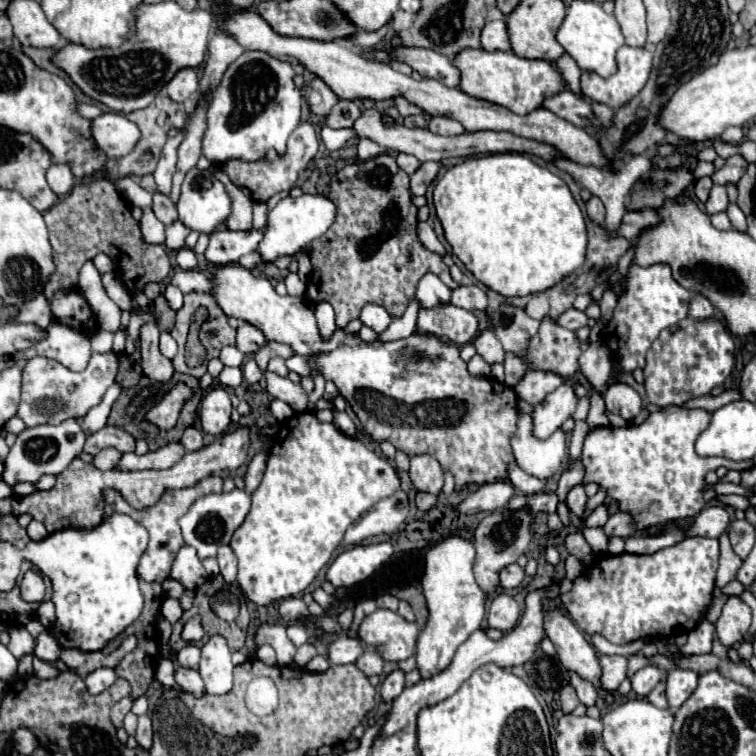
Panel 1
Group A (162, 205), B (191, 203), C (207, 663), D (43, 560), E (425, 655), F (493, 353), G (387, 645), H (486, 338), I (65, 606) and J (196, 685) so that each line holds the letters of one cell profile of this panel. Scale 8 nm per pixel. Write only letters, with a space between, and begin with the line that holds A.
A
B
C
D I
E
F H
G
J

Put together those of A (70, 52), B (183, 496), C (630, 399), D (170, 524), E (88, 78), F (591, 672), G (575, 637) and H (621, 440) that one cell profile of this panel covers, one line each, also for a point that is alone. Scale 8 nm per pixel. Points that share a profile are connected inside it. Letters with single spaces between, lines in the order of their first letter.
A E
B D
C
F G
H

